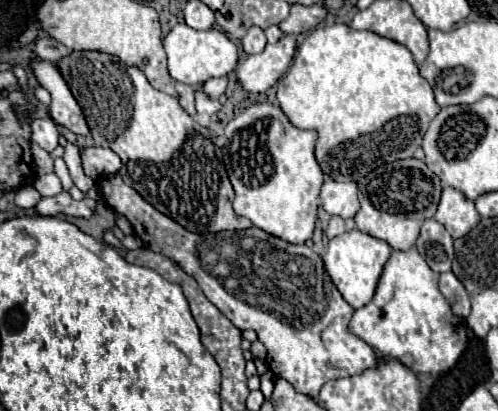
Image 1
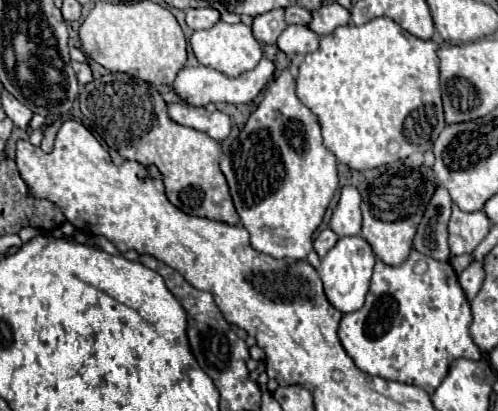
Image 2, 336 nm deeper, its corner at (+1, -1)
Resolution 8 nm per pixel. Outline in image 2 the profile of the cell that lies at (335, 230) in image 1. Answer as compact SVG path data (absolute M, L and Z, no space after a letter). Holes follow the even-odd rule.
M324 229L324 231L316 237L316 241L314 241L314 251L316 251L318 257L322 259L322 257L336 245L336 241L338 241L338 235L336 235L332 229Z

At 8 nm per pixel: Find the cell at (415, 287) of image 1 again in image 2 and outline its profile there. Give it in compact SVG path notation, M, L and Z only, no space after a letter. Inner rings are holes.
M412 249L410 257L398 267L390 267L380 259L376 261L366 303L362 309L346 313L342 317L338 337L348 355L358 365L358 369L362 369L364 373L372 377L418 385L424 391L428 391L428 395L432 395L436 387L442 383L444 375L448 373L448 363L452 363L452 359L482 359L480 349L474 345L470 337L470 323L470 303L458 283L458 275L452 269L452 265L446 261L428 259L428 255L420 255L420 251Z

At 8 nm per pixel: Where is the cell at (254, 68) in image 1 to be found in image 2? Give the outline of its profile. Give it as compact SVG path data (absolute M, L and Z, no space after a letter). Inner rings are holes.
M264 57L252 71L246 71L244 75L240 75L236 79L230 79L230 77L226 77L214 69L208 69L204 65L184 67L176 75L176 79L170 83L170 87L182 101L190 103L192 107L204 107L208 103L220 103L220 101L238 105L238 103L250 103L272 81L272 77L274 77L274 63Z

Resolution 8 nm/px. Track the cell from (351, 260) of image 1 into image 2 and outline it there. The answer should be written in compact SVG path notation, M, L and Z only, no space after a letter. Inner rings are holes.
M360 235L338 239L338 243L326 253L318 273L320 273L320 279L324 283L324 293L326 293L328 301L338 311L352 313L364 305L364 297L368 293L368 287L370 287L370 275L372 275L374 263L376 263L374 251Z

